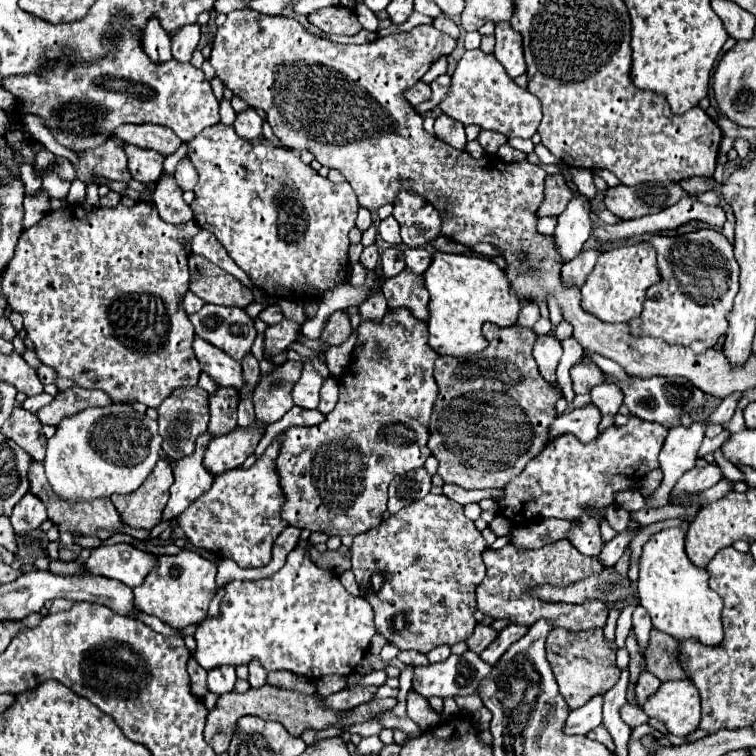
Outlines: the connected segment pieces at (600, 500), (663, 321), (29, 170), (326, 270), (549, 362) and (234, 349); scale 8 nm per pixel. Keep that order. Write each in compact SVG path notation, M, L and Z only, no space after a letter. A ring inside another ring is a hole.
M631 418L625 426L609 426L607 430L603 430L597 440L583 444L579 442L575 436L571 434L561 434L557 438L553 438L545 450L535 456L527 468L521 472L521 476L517 476L517 480L513 480L513 484L505 486L505 496L501 496L497 500L499 504L499 514L509 518L513 524L523 524L535 518L567 518L567 520L581 520L581 524L573 526L567 534L567 540L585 556L597 556L603 548L603 538L599 534L599 520L589 516L585 512L587 506L593 506L599 510L599 514L603 516L605 506L613 504L613 494L619 490L627 490L627 488L635 488L639 484L637 478L643 478L647 472L651 472L653 468L657 468L657 452L661 450L661 444L665 440L665 432L667 428L661 424L653 424L653 422L645 422L641 418Z
M713 228L681 236L653 234L649 244L657 252L661 282L647 290L641 316L629 320L631 334L635 338L661 338L667 344L681 344L703 354L727 334L727 316L739 292L739 264L733 256L733 244Z
M29 162L19 164L19 174L21 174L21 180L27 186L25 194L35 194L39 190L39 186L41 186L41 176L33 170L33 166Z
M215 124L213 128L205 128L199 136L195 136L191 142L189 142L189 154L187 154L195 166L195 170L199 172L199 182L195 186L195 200L191 202L191 210L195 214L195 220L201 228L213 232L217 236L217 240L225 246L225 250L229 252L229 256L233 258L233 262L251 278L251 282L261 288L265 294L269 296L291 296L291 294L297 294L297 296L307 296L307 298L321 298L323 292L327 290L333 290L335 286L341 286L347 282L347 268L349 268L349 230L355 226L355 218L357 218L357 210L359 210L359 202L357 202L357 196L351 188L349 182L341 182L341 184L335 184L331 182L329 178L323 178L319 176L317 170L313 170L311 166L303 164L301 158L285 148L285 146L273 146L267 138L259 136L257 140L245 140L241 136L237 136L237 132L231 128L231 126L225 126L225 124Z
M551 334L537 336L533 356L539 364L539 372L543 374L543 378L555 384L557 382L555 380L555 368L557 368L559 358L561 358L561 342L557 338L553 338Z
M205 304L189 318L197 336L209 340L237 362L241 362L251 352L251 346L257 338L253 320L245 314L243 308Z

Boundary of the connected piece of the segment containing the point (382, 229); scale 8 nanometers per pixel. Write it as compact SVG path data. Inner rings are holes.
M393 216L385 218L381 224L379 224L379 234L385 242L389 244L401 244L401 234L399 234L401 226L397 224L397 220Z

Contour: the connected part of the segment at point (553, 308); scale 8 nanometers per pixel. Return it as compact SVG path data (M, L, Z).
M552 294L547 297L547 306L549 309L549 319L552 325L557 326L562 321L561 312L559 306Z

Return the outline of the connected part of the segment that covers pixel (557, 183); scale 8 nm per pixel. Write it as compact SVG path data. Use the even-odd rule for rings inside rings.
M563 174L547 176L545 180L545 202L539 208L539 216L559 216L565 210L565 204L571 200L573 192L565 182Z

